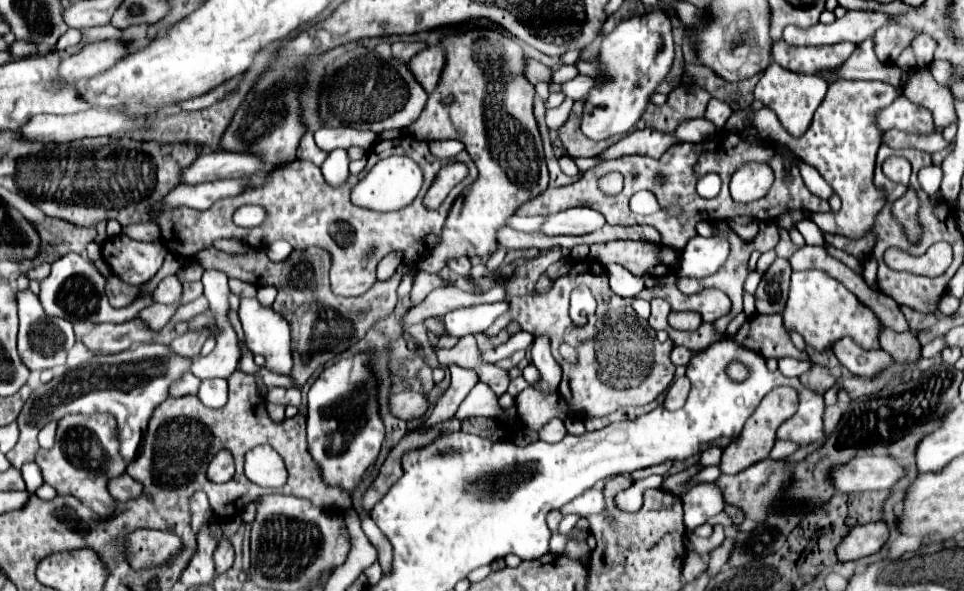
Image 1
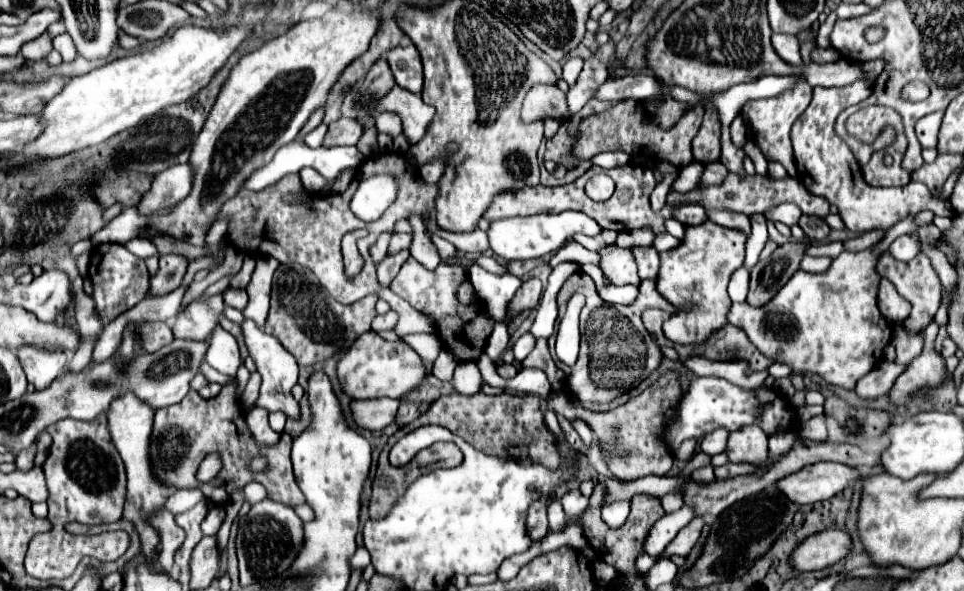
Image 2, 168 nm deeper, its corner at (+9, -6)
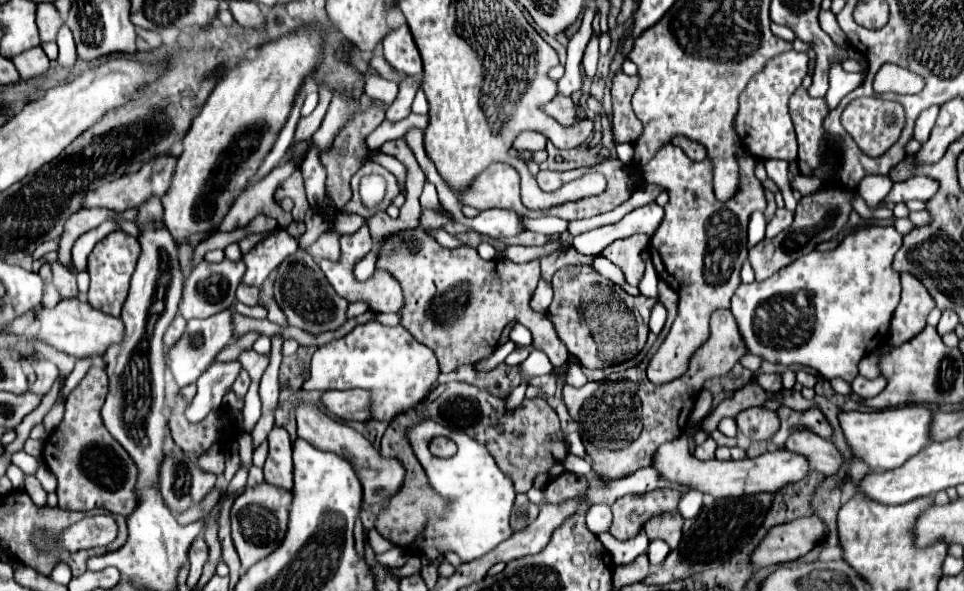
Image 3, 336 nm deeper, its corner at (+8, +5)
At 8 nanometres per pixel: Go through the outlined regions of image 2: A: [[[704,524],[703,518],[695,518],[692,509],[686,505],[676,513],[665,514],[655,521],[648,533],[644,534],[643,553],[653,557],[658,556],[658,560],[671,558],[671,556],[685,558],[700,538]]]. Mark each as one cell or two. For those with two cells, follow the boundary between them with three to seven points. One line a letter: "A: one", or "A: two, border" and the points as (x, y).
A: two, border (694, 518), (676, 533), (658, 556)

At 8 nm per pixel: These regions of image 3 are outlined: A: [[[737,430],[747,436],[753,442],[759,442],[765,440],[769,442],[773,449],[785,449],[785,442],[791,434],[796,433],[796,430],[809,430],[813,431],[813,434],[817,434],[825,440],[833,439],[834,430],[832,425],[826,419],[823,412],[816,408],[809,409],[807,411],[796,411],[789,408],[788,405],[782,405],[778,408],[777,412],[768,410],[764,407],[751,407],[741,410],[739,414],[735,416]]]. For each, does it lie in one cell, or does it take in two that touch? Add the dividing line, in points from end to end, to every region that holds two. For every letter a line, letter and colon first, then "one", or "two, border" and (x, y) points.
A: two, border (777, 412), (779, 426), (770, 438), (769, 443)

